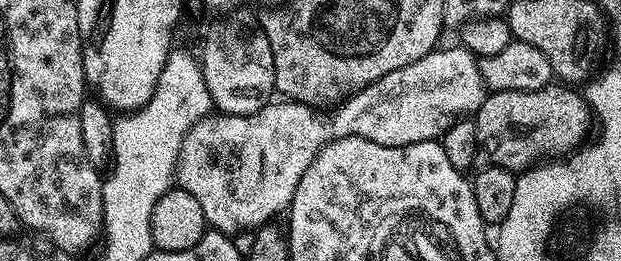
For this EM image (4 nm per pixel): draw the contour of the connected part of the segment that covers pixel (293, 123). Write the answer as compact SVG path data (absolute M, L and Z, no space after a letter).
M438 47L432 53L423 55L423 59L415 59L415 63L407 63L407 67L399 67L399 71L391 71L391 75L375 79L370 85L364 85L352 95L346 96L336 107L324 111L311 105L302 105L300 101L277 99L254 114L242 117L211 115L194 125L193 130L185 136L176 180L180 188L195 195L199 207L203 207L206 222L216 232L232 235L243 229L256 230L272 222L276 213L284 214L288 210L295 195L295 187L299 187L299 179L303 179L303 171L311 167L324 145L348 137L362 137L383 147L436 141L444 137L454 121L464 114L461 113L464 109L469 112L466 114L476 114L477 108L486 99L487 86L478 58L469 49L456 48Z

